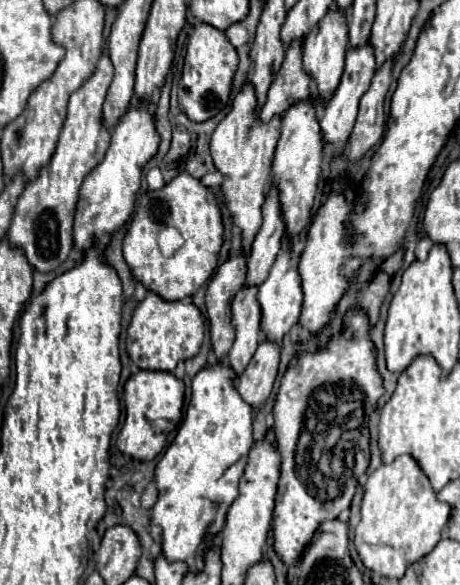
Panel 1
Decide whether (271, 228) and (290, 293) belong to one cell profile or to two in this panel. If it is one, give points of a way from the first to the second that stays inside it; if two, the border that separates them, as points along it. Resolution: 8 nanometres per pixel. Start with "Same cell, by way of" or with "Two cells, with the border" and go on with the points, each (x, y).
Two cells, with the border (257, 288), (268, 278), (272, 265), (274, 265), (274, 261), (276, 261), (276, 257), (282, 248), (283, 238), (285, 238)

